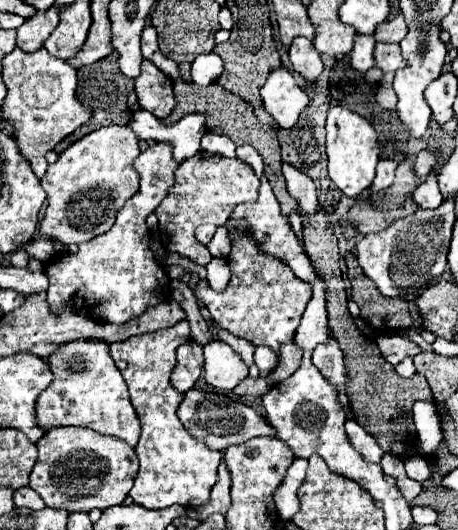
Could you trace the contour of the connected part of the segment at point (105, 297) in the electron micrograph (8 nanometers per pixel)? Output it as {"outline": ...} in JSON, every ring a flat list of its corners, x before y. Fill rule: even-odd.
{"outline":[[167,142,151,144,133,160,133,168,141,176,141,186,129,204,121,208,113,228,103,236,81,244,77,254,57,256,47,264,47,302,55,312,59,312,61,306,75,306,75,312,81,316,91,316,93,320,111,324,125,324,145,312,149,304,153,306,169,298,169,278,149,252,149,230,145,218,167,196,173,186,173,172,177,166,173,146],[157,276,161,276,161,284]]}

